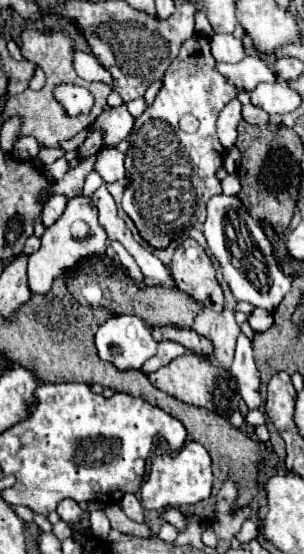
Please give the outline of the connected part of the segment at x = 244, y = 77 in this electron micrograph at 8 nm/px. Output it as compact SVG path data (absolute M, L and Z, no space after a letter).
M247 55L243 61L229 65L229 63L217 63L217 69L221 75L225 75L231 83L245 91L253 91L259 83L277 81L277 75L269 67L267 59L261 55Z

